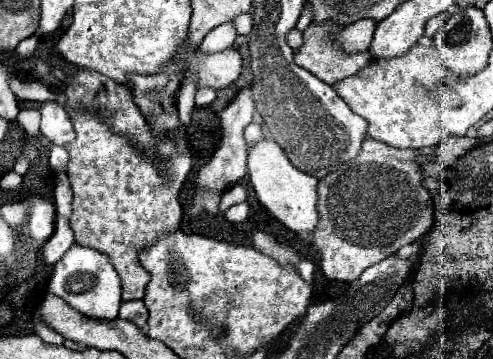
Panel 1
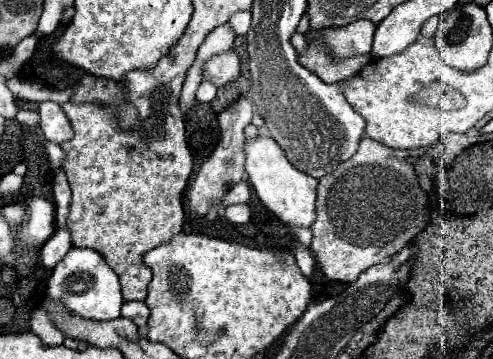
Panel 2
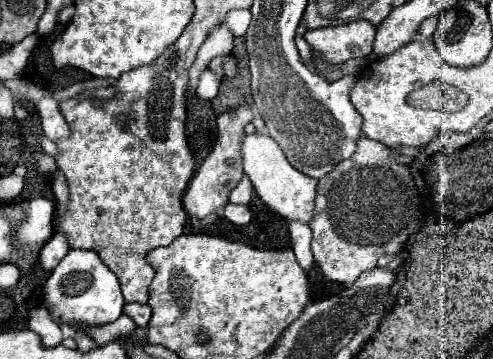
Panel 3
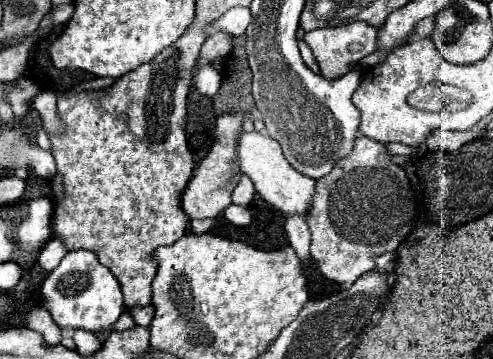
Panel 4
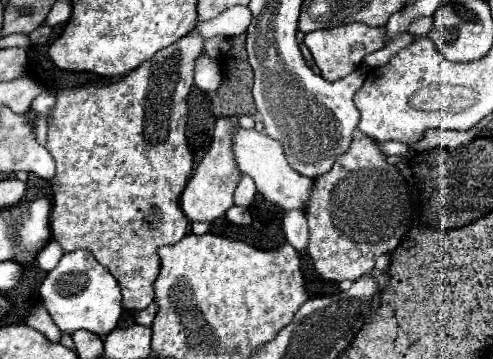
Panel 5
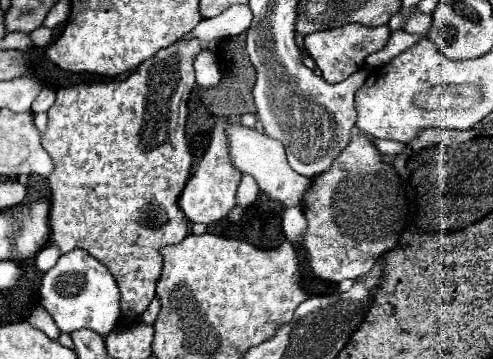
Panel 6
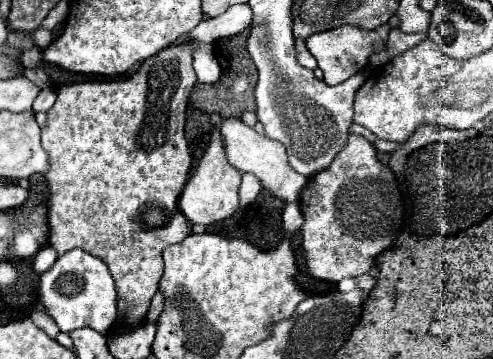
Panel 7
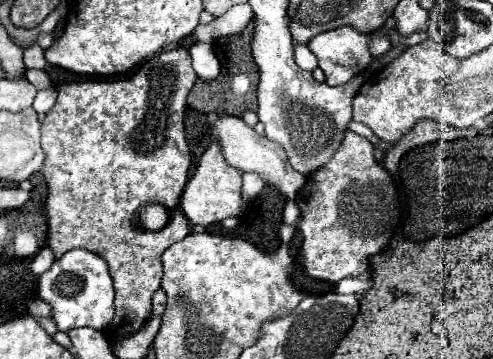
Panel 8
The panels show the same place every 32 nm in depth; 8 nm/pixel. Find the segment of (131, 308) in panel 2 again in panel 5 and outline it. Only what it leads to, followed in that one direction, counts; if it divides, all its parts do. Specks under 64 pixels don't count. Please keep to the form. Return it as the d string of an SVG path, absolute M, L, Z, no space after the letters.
M152 302L144 312L136 312L134 322L142 324L142 326L150 326L152 320L154 320L154 316L156 316L156 312L158 312L158 306L156 306L156 302Z

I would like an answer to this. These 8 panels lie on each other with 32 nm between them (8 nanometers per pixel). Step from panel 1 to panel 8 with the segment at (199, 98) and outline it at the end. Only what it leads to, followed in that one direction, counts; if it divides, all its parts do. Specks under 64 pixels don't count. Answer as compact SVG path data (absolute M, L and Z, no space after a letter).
M194 42L190 48L190 58L192 58L192 68L202 80L212 80L220 74L220 64L212 50L212 44Z

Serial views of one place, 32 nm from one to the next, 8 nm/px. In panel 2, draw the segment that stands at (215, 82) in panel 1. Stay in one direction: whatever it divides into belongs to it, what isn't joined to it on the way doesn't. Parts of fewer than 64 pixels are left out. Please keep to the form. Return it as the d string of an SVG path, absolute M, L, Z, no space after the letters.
M234 50L212 56L202 70L204 76L212 76L212 80L216 80L218 86L224 86L228 82L232 82L238 74L240 74L240 58Z

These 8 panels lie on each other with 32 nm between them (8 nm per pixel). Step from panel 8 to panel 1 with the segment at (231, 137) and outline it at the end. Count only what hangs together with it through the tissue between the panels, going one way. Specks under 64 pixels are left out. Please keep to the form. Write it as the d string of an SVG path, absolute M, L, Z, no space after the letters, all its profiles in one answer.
M264 138L252 146L248 146L248 176L250 184L254 186L258 200L290 230L302 234L302 232L314 232L316 228L316 202L318 202L318 180L314 176L308 176L294 168L290 160L286 158L284 150L272 140Z

